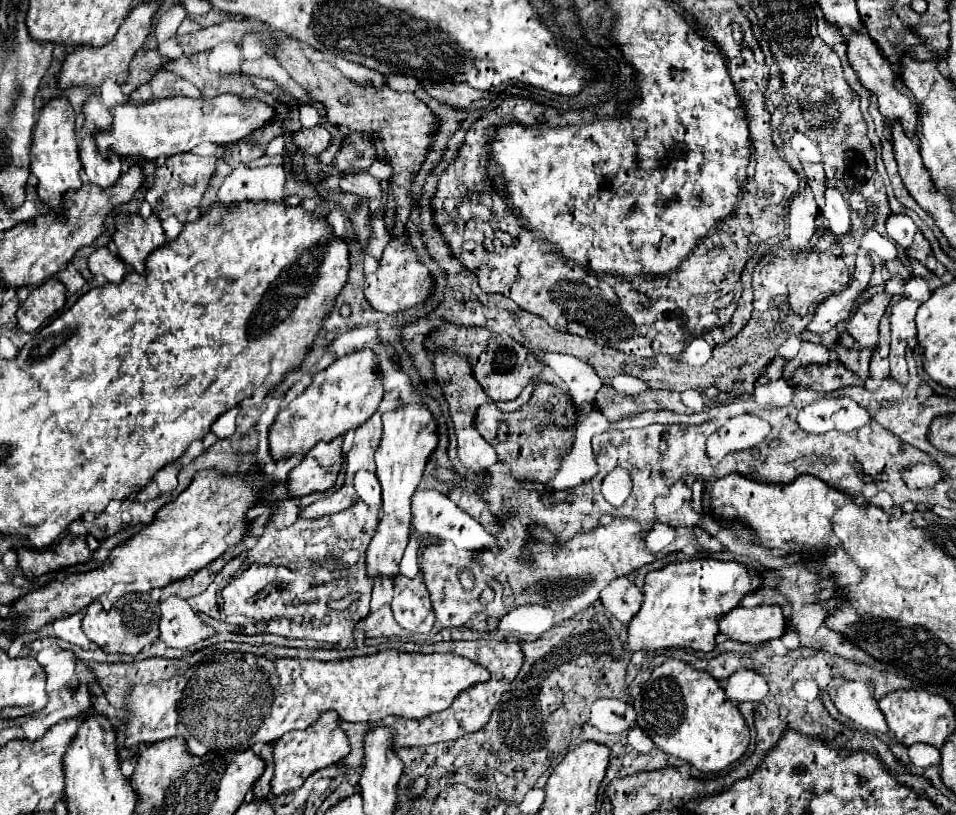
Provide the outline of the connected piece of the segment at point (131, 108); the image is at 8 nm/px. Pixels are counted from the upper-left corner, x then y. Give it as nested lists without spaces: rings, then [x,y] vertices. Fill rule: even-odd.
[[[223,93],[213,99],[189,99],[189,97],[169,97],[161,101],[151,101],[147,105],[121,103],[111,109],[113,129],[99,131],[95,135],[97,147],[103,155],[109,151],[123,157],[143,157],[145,161],[155,161],[161,155],[187,153],[203,141],[217,145],[237,143],[257,129],[273,121],[275,109],[259,99],[243,99],[235,93]],[[153,147],[155,149],[149,149]]]

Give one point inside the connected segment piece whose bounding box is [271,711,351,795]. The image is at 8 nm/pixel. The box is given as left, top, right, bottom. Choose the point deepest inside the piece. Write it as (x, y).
(298, 754)

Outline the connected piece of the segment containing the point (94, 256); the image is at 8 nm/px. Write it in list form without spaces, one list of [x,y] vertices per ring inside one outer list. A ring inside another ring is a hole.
[[[107,247],[95,249],[95,251],[89,255],[87,265],[89,265],[89,271],[91,271],[93,275],[103,275],[109,283],[119,283],[119,281],[123,281],[125,273],[127,273],[125,263],[123,263],[117,255],[113,255]]]

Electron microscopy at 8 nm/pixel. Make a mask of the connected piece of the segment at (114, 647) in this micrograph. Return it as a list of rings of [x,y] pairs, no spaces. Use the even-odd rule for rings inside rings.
[[[129,593],[109,611],[105,611],[99,603],[93,603],[85,609],[83,631],[89,641],[97,643],[107,653],[137,655],[145,645],[151,645],[159,637],[159,601],[155,601],[151,593]]]

